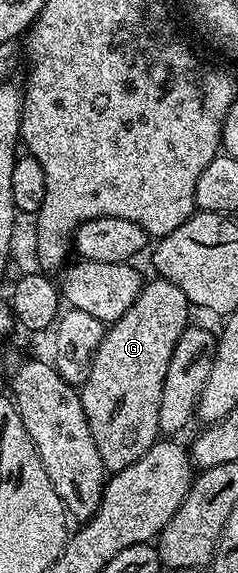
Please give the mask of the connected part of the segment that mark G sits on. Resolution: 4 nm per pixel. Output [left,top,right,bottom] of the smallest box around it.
[79,276,190,472]

